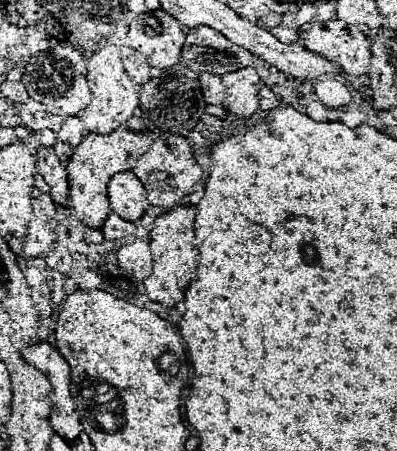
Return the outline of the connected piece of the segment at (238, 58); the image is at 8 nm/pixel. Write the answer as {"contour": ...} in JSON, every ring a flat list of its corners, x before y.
{"contour":[[199,25,187,33,181,59,195,73,223,75,251,63,253,55,239,45,233,45,219,31]]}

